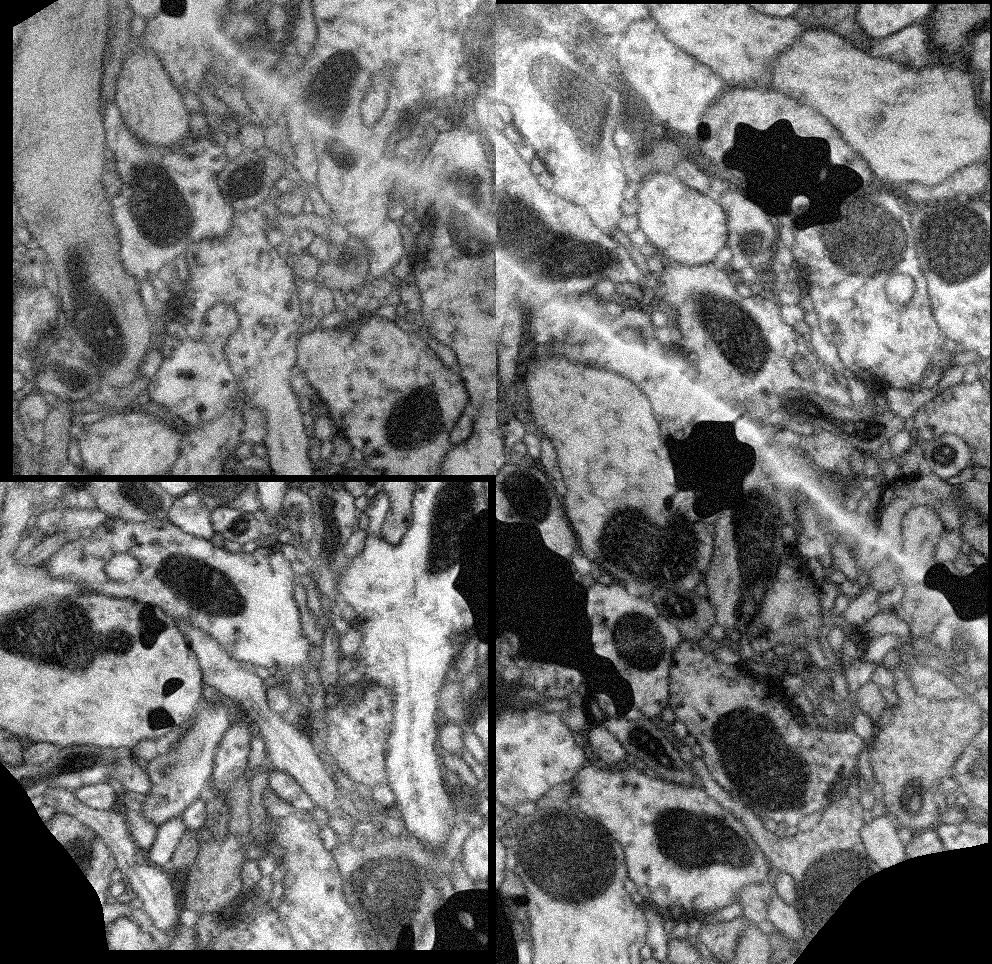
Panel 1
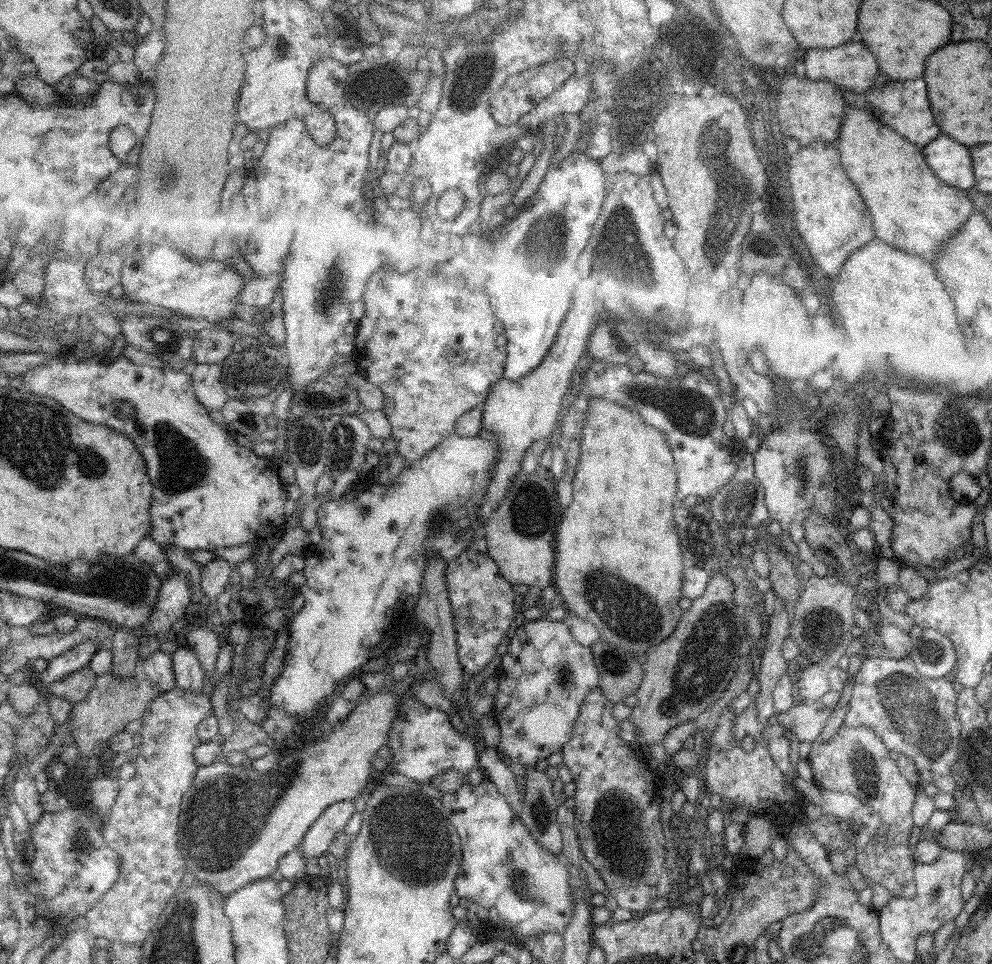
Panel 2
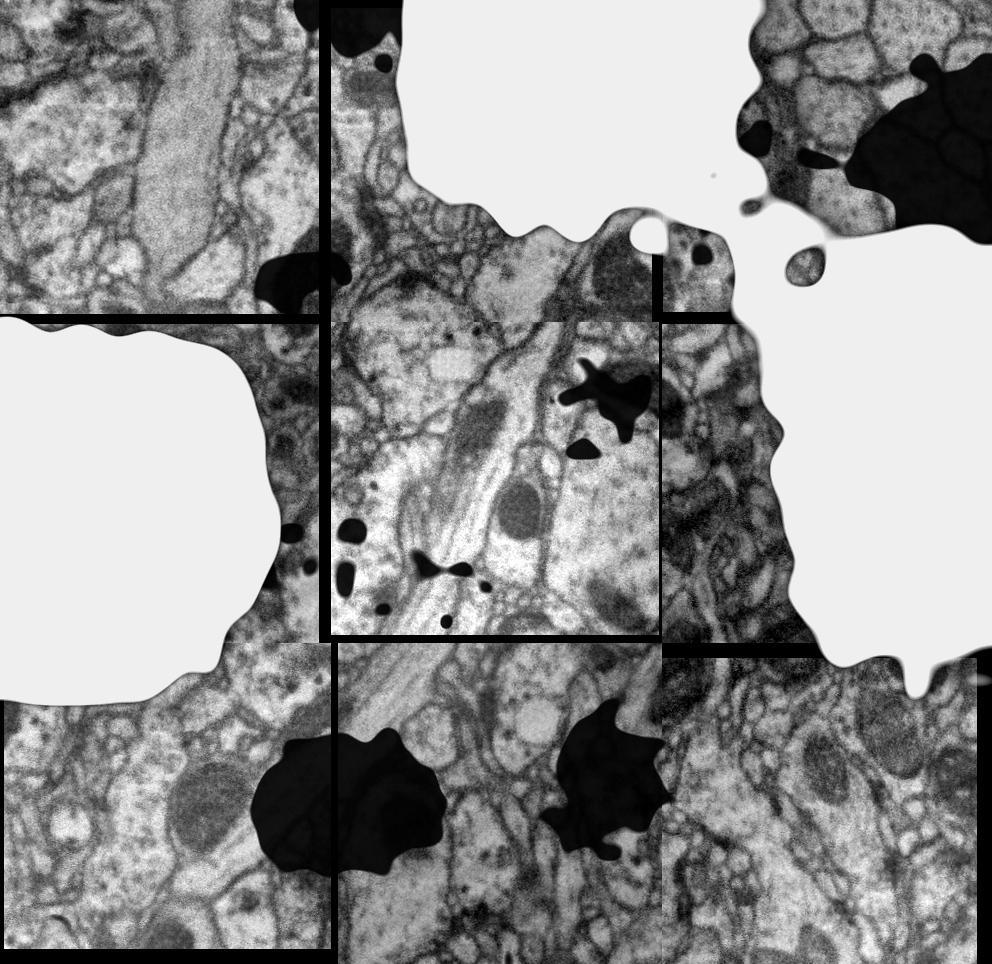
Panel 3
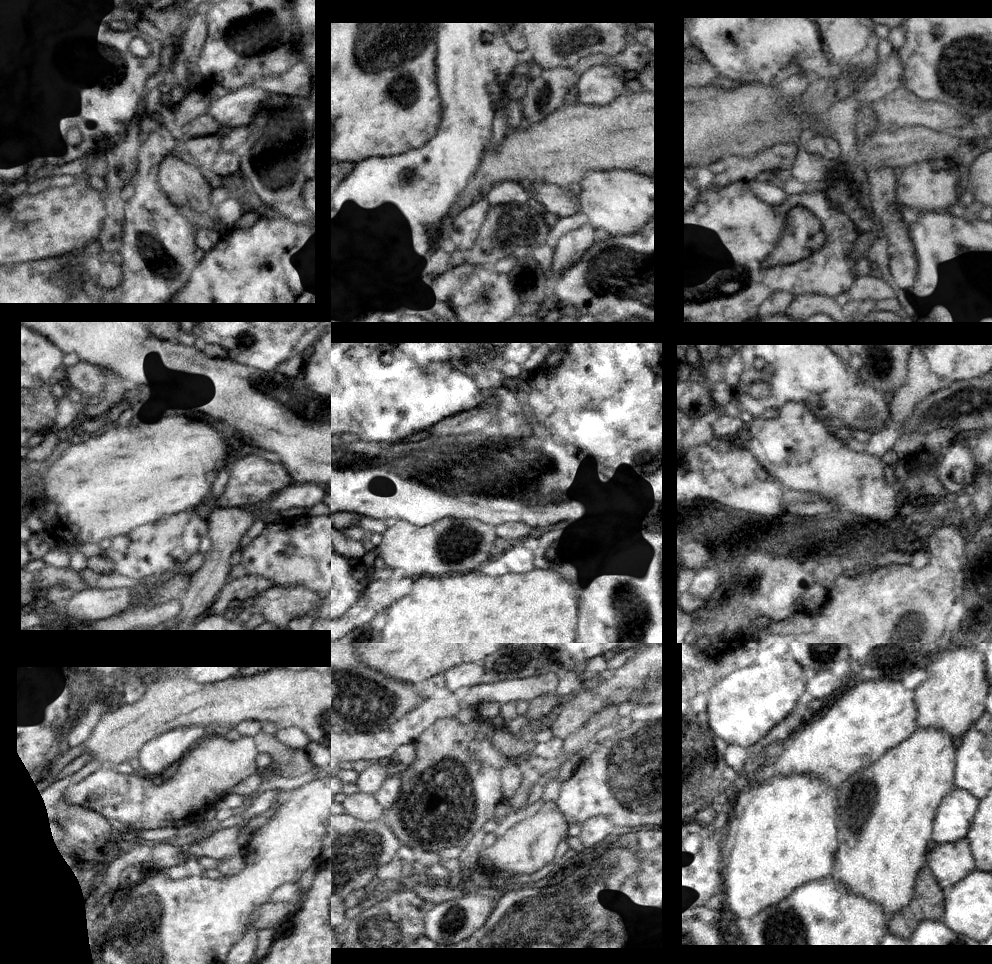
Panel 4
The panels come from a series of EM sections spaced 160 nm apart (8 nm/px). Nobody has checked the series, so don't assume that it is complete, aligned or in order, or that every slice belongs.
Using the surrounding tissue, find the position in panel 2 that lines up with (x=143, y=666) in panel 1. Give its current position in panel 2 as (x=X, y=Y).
(x=105, y=508)

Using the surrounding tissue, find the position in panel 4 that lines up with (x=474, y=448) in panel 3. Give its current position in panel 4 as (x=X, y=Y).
(x=515, y=477)

